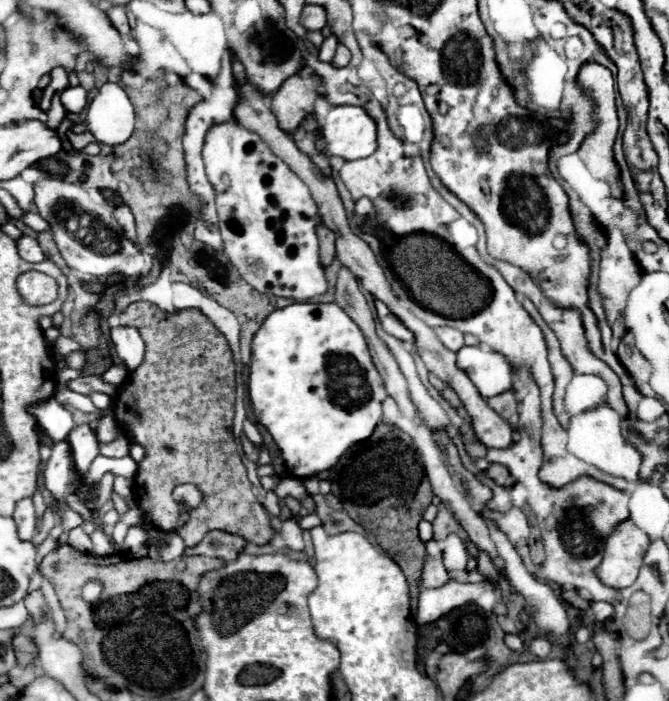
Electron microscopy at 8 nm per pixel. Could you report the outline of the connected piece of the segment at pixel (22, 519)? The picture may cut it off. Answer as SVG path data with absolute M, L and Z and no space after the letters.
M32 499L18 501L12 517L14 517L16 527L18 527L18 537L22 541L30 541L34 537L34 525L36 525L36 511L34 511Z

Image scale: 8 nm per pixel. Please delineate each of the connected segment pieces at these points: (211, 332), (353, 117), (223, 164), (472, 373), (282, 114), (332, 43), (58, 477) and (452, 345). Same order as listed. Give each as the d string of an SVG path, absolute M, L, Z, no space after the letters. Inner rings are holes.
M136 301L128 305L122 313L118 313L116 319L118 325L136 327L146 343L146 355L142 365L132 371L130 381L126 383L126 387L116 397L114 403L114 415L122 431L128 435L130 441L142 445L146 451L136 473L136 483L142 485L144 489L142 497L136 499L138 507L142 509L144 521L162 531L176 531L188 547L200 543L202 537L212 529L240 535L250 543L258 545L268 543L272 539L270 515L252 493L252 485L246 477L246 469L240 461L236 441L232 437L234 361L224 335L210 321L202 321L196 325L188 325L180 331L174 331L174 327L178 327L176 325L178 315L164 313L162 309L158 309L148 301ZM128 405L134 405L134 411L130 411ZM180 483L194 483L202 493L202 503L196 509L190 509L188 521L178 527L178 503L172 499L172 491Z
M354 105L332 107L324 119L324 125L320 127L316 135L316 147L326 157L342 157L344 161L368 157L378 147L376 145L376 123L362 107L354 107Z
M234 119L216 123L208 129L202 147L202 161L206 167L206 177L216 193L218 227L224 239L224 251L240 275L256 291L276 297L308 301L316 295L322 295L322 291L326 291L326 275L318 257L318 207L312 201L308 187L296 177L296 173L292 173L292 169L288 169L288 165L276 157L256 133L244 129Z
M484 345L462 347L456 353L456 365L470 377L482 397L494 397L512 389L510 363Z
M292 75L276 93L272 93L272 113L282 131L294 131L308 113L314 113L318 87L320 79L316 75L308 79Z
M334 35L326 37L326 39L324 39L324 43L322 43L322 47L320 47L320 53L318 53L320 61L324 61L324 63L330 63L330 61L332 61L332 57L334 57L334 51L336 51L336 47L338 47L338 41L336 41L336 37L334 37Z
M60 441L52 447L52 457L46 463L44 469L46 489L54 497L54 501L62 501L70 493L70 485L76 479L76 473L72 469L72 457L66 441Z
M436 327L434 329L438 339L442 341L442 345L450 351L458 351L462 345L464 345L464 335L458 331L458 329L452 329L452 327Z

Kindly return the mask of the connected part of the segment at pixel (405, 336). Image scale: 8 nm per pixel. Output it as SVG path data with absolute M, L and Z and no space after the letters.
M374 301L374 305L376 305L376 311L378 311L380 325L382 325L382 329L386 333L390 333L390 335L394 335L394 337L398 337L402 341L410 341L410 343L414 341L414 335L388 311L388 307L382 301Z

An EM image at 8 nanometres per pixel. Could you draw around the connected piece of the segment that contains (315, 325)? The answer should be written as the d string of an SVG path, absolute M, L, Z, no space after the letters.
M292 303L292 305L286 305L282 309L276 309L272 311L264 323L260 325L260 329L256 331L256 335L252 337L252 359L250 359L250 381L248 381L248 393L250 393L250 401L252 401L252 407L254 407L254 415L258 419L258 423L262 423L274 443L278 445L280 453L282 453L282 459L286 463L286 473L290 477L314 477L318 475L320 471L326 471L326 469L332 469L336 465L336 461L346 453L346 449L350 449L354 443L358 441L366 441L374 427L378 425L380 417L382 417L382 401L386 399L386 389L384 389L384 381L380 377L380 373L376 371L374 363L372 363L372 357L370 357L370 351L368 351L368 345L358 329L358 325L336 305L336 303Z

